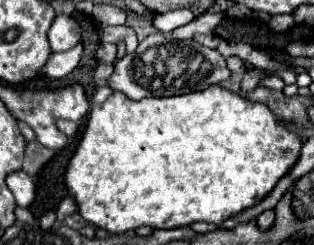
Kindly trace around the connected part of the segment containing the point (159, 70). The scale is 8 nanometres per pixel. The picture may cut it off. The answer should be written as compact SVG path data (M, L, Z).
M154 32L146 36L138 48L116 62L114 74L108 78L108 86L126 94L130 100L142 100L148 96L176 96L206 90L232 76L226 58L218 50L200 46L194 40L176 40L172 34Z

